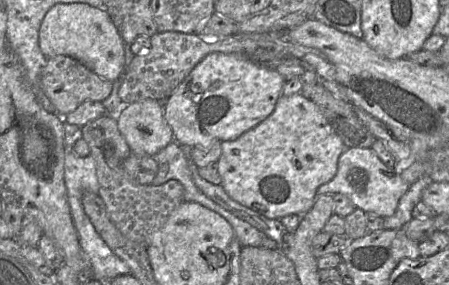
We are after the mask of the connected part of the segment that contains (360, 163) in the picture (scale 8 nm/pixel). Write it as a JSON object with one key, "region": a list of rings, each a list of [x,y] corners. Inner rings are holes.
{"region":[[[346,148],[339,157],[335,176],[321,185],[317,193],[346,195],[356,206],[365,213],[371,212],[386,218],[392,216],[402,196],[409,189],[409,184],[403,180],[400,170],[388,168],[371,148]]]}

